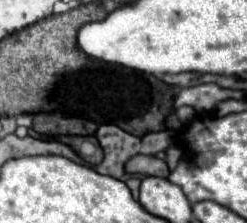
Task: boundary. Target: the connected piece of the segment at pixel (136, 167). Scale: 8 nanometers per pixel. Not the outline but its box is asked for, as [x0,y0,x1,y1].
[126,154,170,178]

